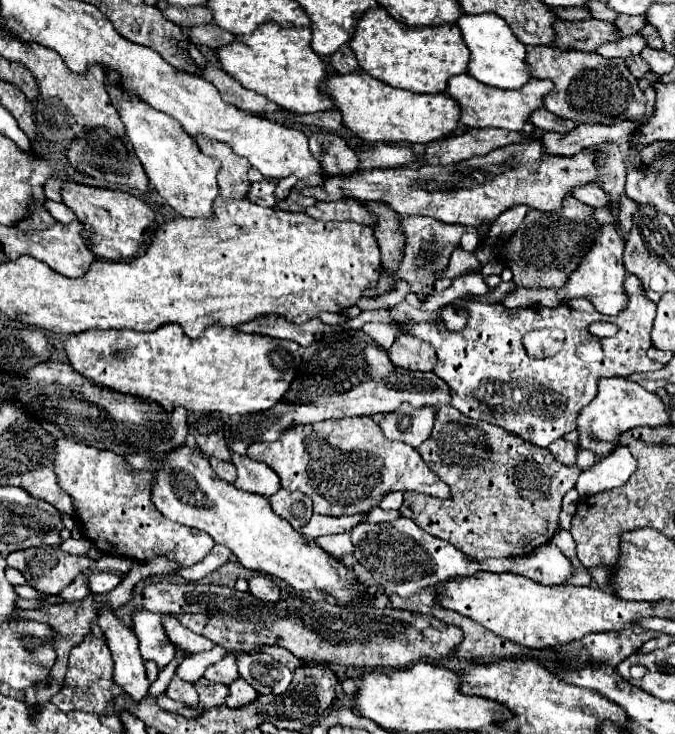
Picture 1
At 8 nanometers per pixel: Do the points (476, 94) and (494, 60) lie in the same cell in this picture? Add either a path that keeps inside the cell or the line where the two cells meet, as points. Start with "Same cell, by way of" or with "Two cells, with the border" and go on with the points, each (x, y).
Two cells, with the border (466, 73), (481, 84), (503, 90), (520, 89), (531, 78)

